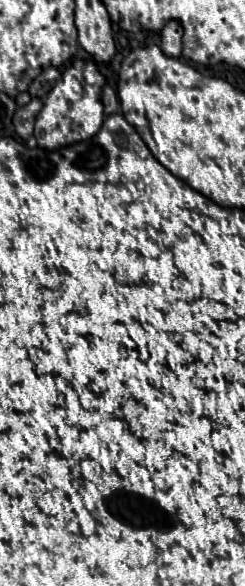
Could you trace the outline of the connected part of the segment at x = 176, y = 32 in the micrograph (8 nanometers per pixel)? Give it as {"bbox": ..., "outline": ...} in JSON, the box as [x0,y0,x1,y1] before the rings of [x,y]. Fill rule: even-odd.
{"bbox":[160,20,182,58],"outline":[[[176,20],[166,22],[166,26],[160,30],[162,34],[162,50],[168,56],[178,58],[180,50],[182,50],[182,26]]]}

